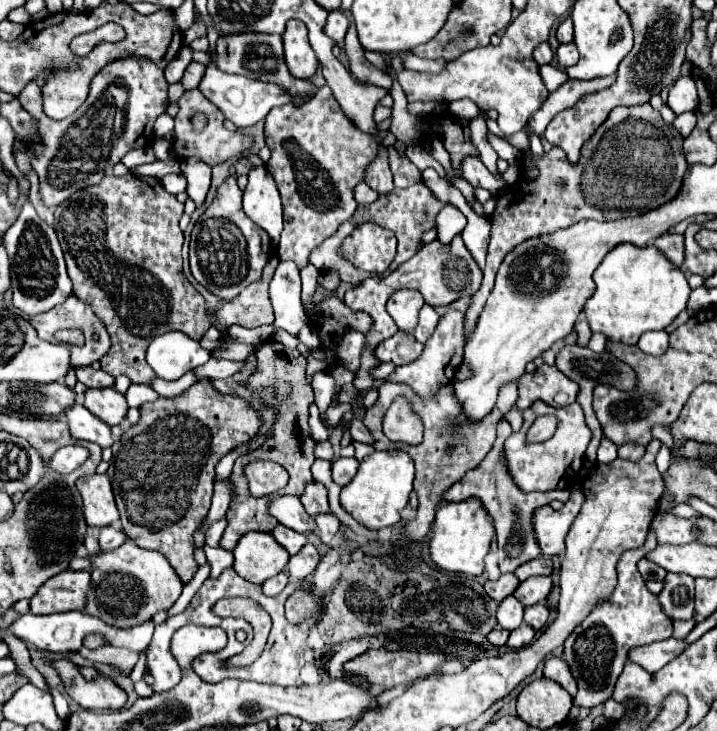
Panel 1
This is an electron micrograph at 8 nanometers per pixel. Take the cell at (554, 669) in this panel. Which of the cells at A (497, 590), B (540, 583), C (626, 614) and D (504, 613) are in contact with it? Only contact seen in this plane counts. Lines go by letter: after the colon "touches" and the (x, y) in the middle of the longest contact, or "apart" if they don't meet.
A: apart
B: apart
C: touches (572, 674)
D: apart

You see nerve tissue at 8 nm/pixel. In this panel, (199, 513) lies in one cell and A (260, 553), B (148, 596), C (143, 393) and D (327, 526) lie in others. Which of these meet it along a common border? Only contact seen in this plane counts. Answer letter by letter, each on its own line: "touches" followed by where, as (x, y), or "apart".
A: apart
B: touches (162, 554)
C: touches (149, 401)
D: apart

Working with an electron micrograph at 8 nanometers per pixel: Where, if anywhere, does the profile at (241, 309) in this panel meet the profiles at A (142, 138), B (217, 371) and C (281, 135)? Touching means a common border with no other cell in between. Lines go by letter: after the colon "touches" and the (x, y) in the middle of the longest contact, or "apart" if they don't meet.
A: apart
B: apart
C: touches (277, 256)

